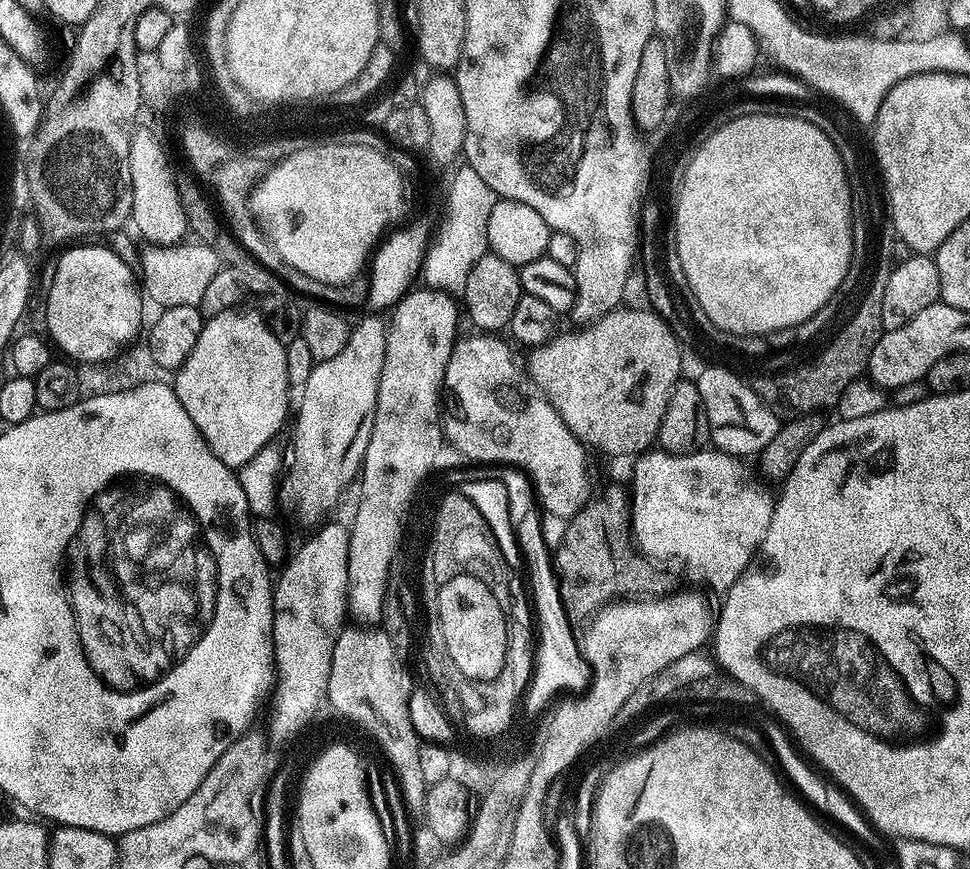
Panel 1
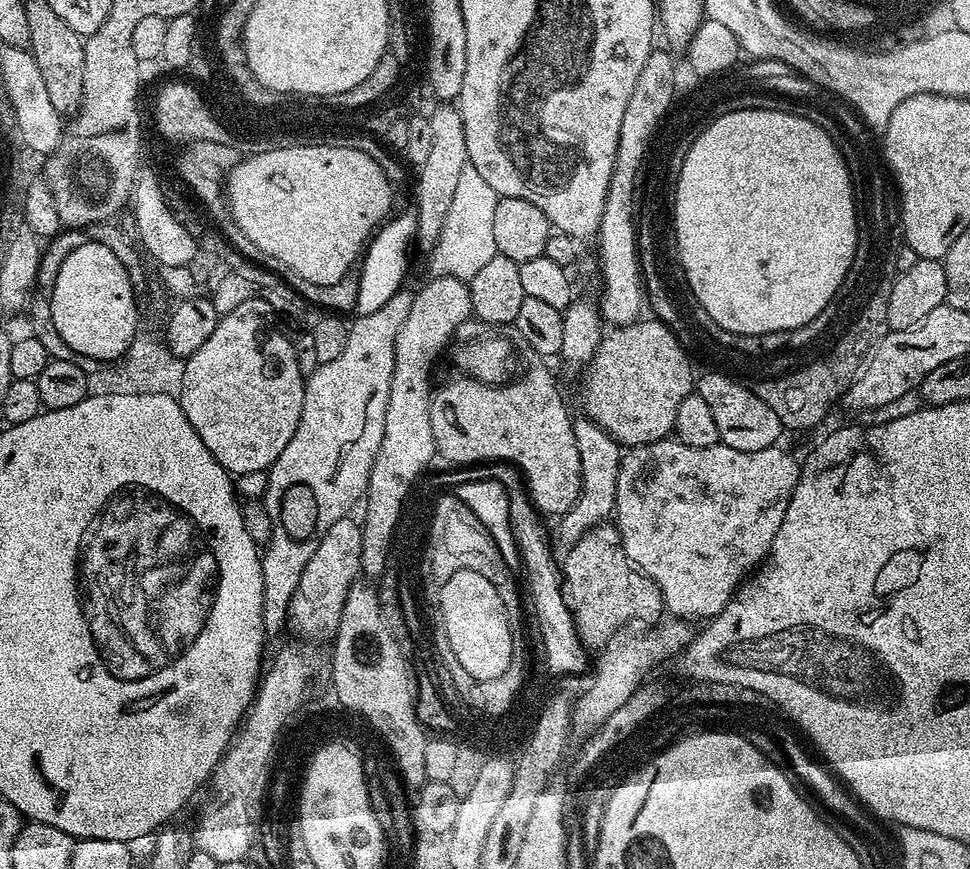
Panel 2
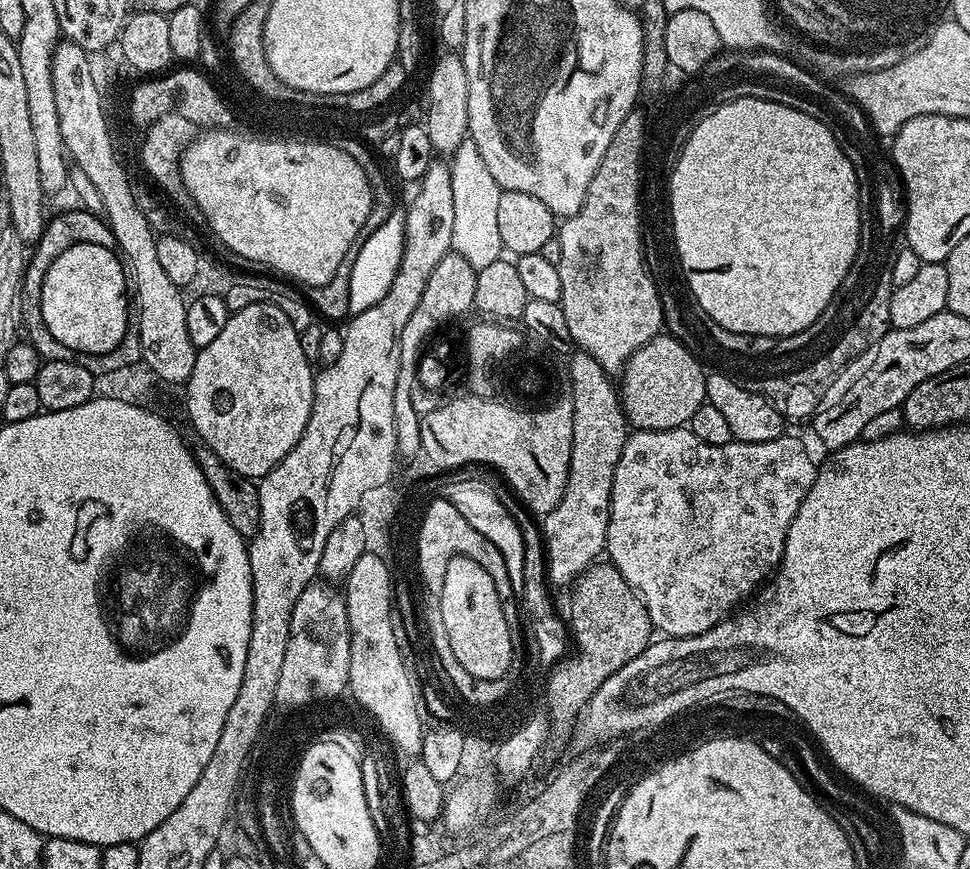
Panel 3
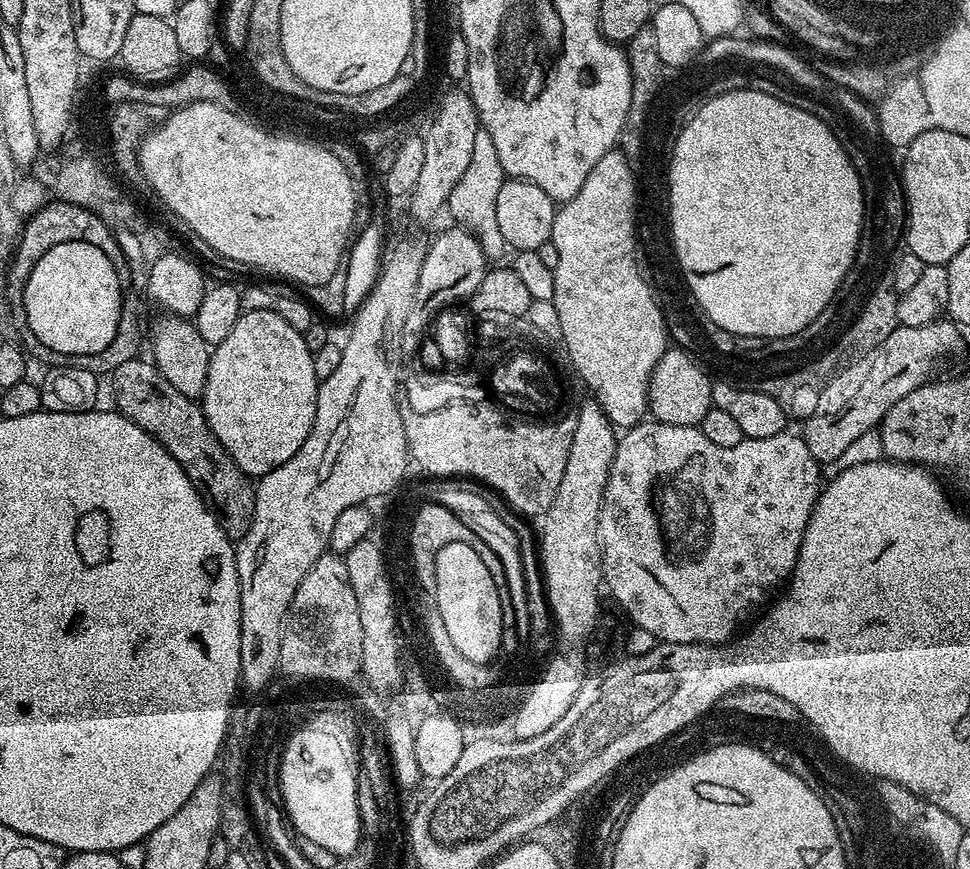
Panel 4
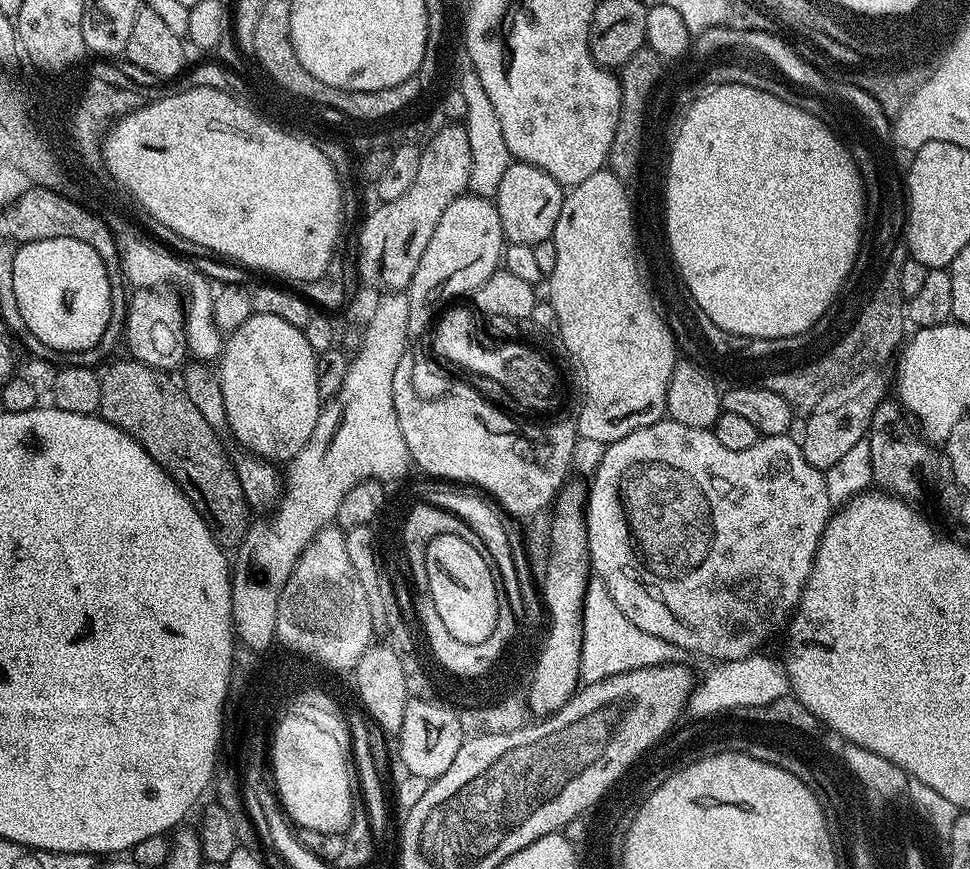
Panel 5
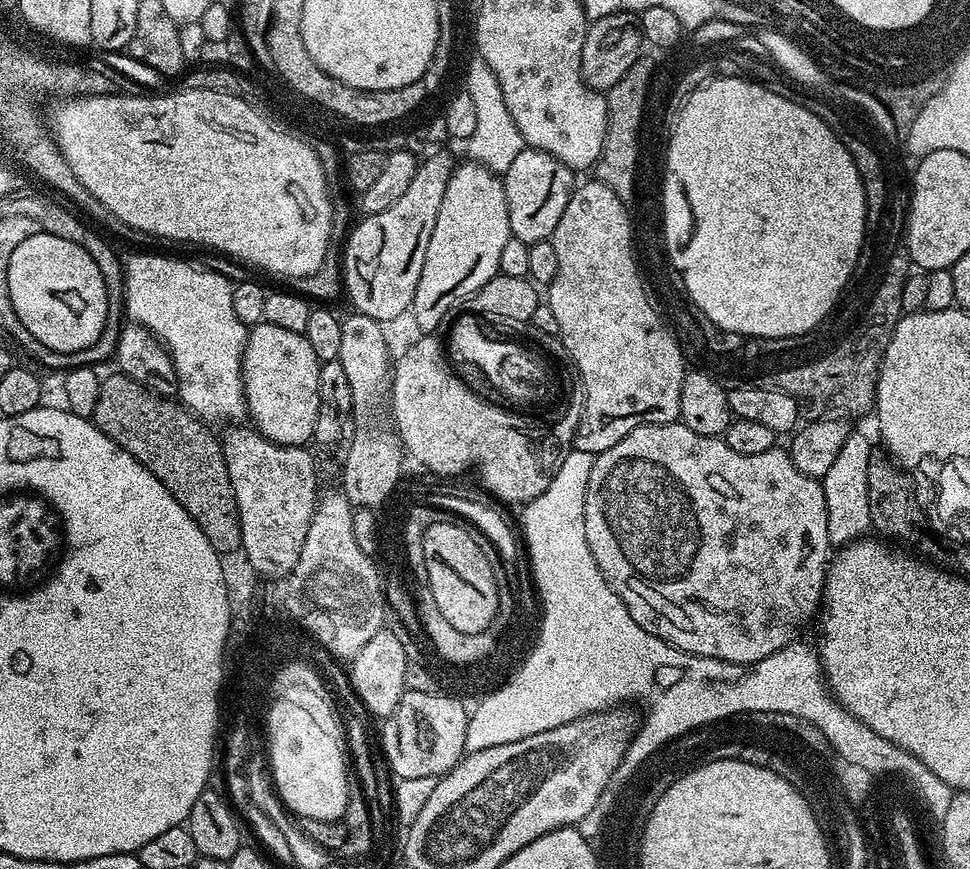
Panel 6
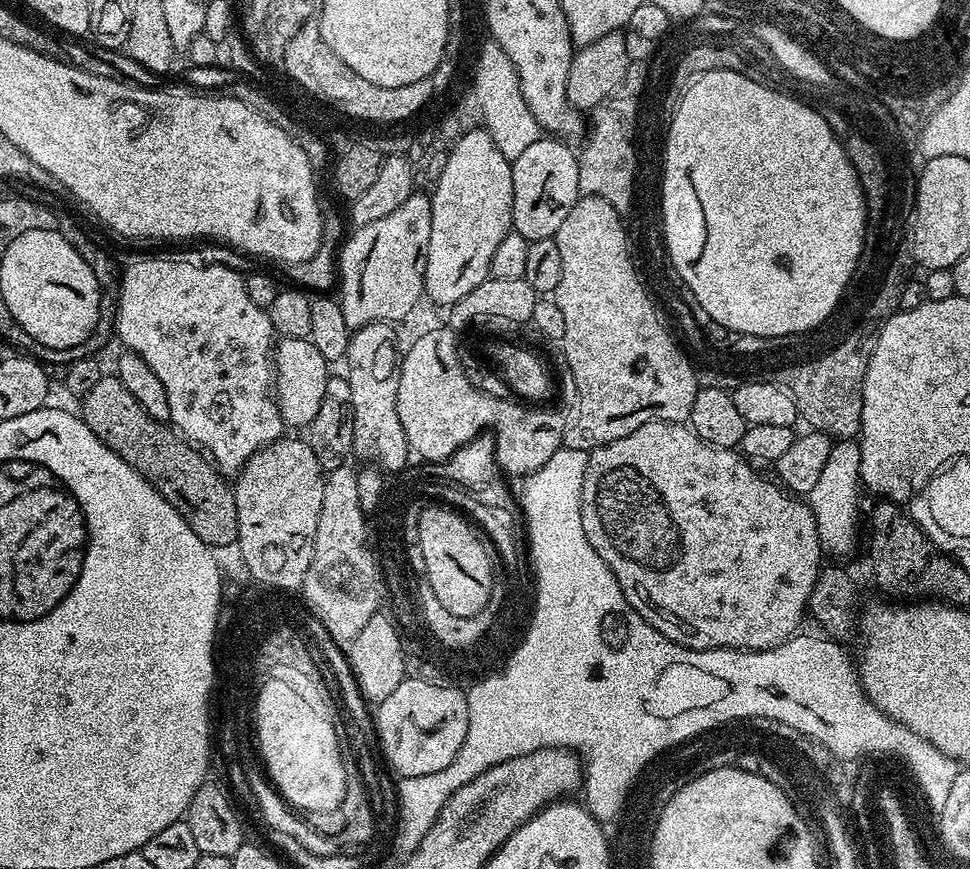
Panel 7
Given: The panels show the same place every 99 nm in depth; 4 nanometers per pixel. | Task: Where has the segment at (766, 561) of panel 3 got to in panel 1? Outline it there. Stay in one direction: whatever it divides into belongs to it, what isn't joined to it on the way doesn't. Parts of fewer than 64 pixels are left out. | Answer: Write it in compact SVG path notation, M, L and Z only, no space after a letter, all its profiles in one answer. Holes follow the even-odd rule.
M649 450L637 455L634 486L630 488L630 519L639 551L641 548L650 556L676 556L724 594L753 563L770 526L774 496L748 477L737 457L728 452L711 451L697 450L675 456L673 452Z

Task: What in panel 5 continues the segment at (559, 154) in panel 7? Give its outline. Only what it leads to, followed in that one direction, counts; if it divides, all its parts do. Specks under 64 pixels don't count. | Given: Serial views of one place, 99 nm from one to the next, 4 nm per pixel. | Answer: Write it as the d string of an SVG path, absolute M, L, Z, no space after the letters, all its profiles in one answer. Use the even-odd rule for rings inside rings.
M519 162L509 164L506 174L502 174L502 182L498 182L498 190L494 197L505 241L508 244L533 245L550 240L565 195L565 189L557 180L550 178L546 170L533 164Z

